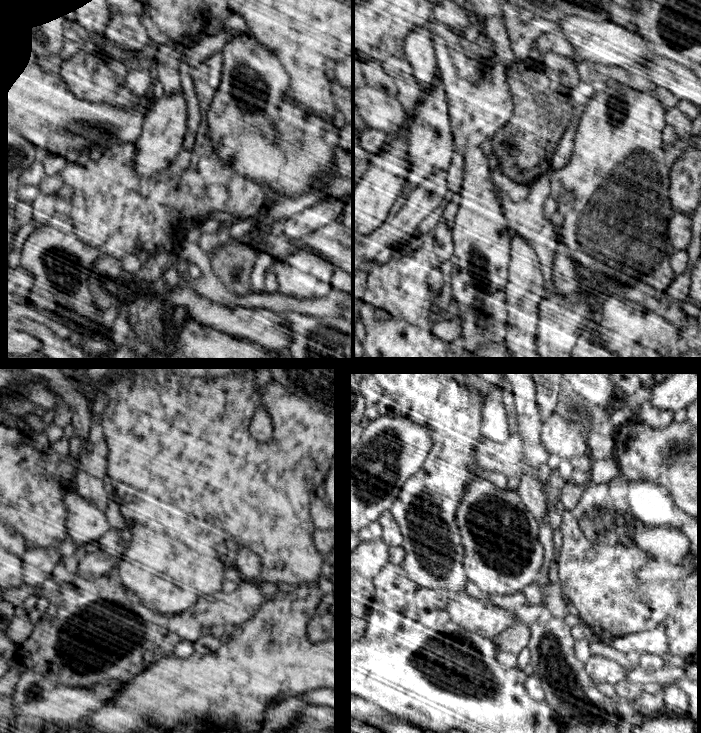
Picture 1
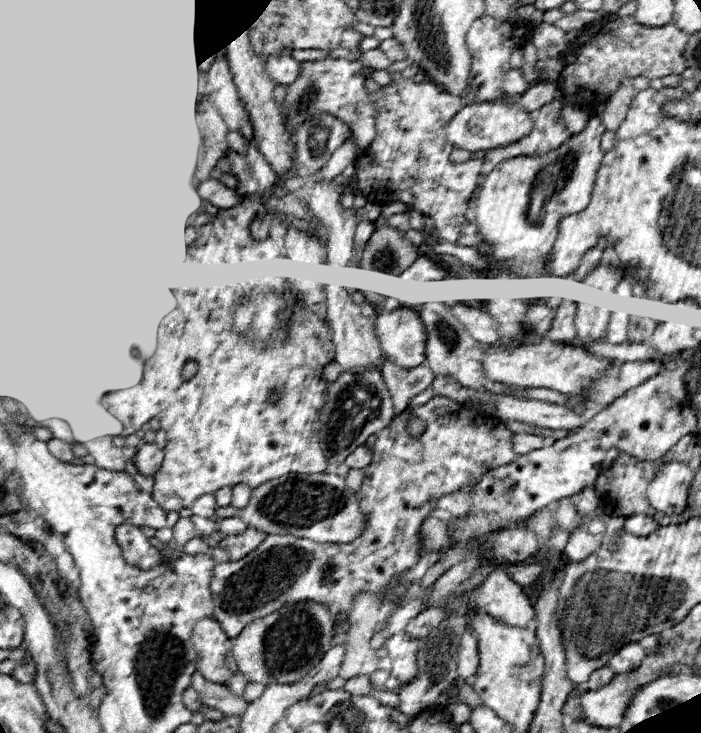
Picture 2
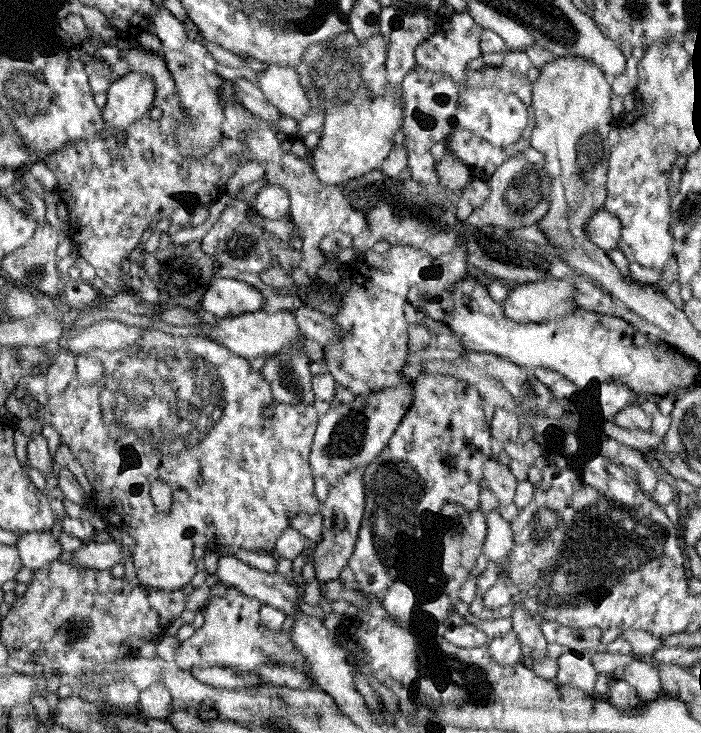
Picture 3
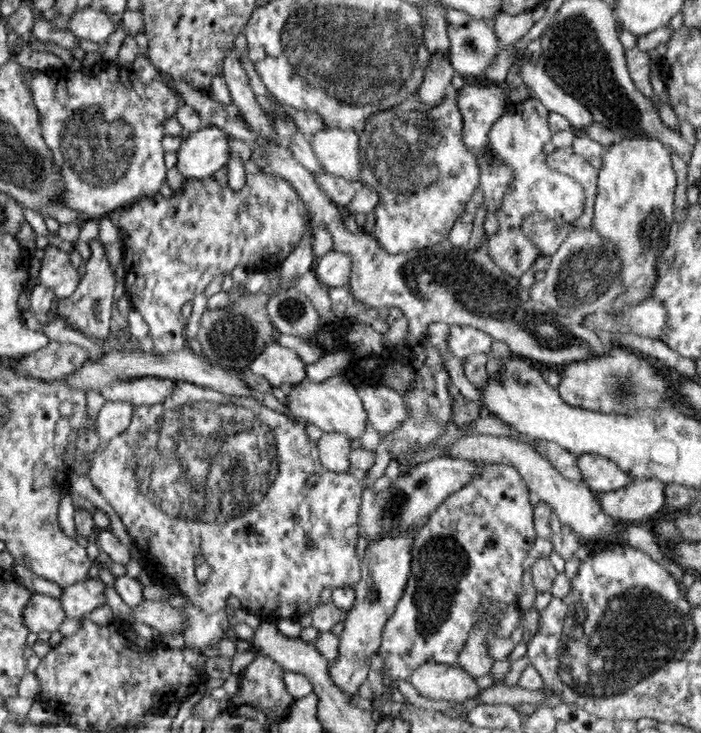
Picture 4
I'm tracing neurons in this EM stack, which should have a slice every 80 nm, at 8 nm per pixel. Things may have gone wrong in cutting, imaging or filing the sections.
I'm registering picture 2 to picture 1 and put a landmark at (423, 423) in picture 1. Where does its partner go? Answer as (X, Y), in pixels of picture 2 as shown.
(357, 519)

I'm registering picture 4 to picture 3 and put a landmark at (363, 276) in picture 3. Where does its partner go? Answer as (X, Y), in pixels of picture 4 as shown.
(416, 350)

